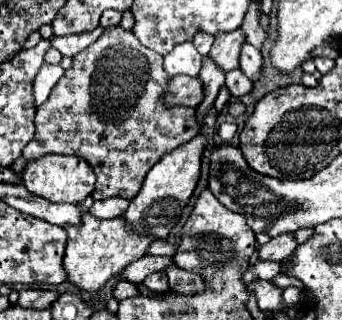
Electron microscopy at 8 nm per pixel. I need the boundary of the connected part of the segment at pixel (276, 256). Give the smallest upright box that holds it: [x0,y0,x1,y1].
[257,234,297,262]

